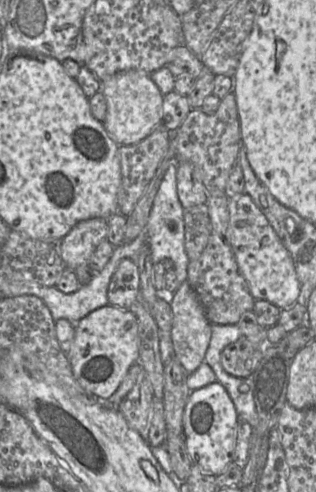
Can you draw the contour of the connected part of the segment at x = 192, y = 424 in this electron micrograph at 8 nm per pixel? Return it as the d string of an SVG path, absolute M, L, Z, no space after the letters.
M219 382L190 393L183 413L183 429L186 449L194 465L198 465L206 473L217 476L232 463L238 418L232 399Z

